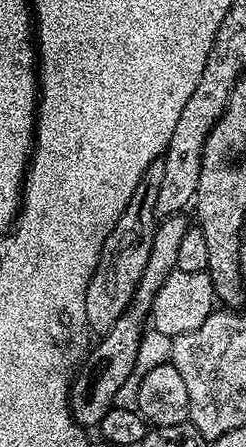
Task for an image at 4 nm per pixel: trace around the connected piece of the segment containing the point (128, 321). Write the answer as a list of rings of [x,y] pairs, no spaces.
[[[176,213],[173,217],[160,220],[151,243],[151,255],[147,255],[147,267],[143,267],[143,275],[139,279],[131,303],[98,340],[101,342],[86,352],[77,372],[74,373],[73,382],[69,384],[69,411],[78,425],[100,426],[103,415],[107,415],[107,411],[114,408],[123,383],[127,383],[127,375],[133,373],[141,341],[145,338],[147,326],[151,321],[155,295],[159,287],[163,287],[163,279],[167,279],[167,275],[171,275],[177,268],[179,246],[183,244],[183,235],[187,235],[191,228],[190,218],[189,221],[187,218],[185,213]]]

